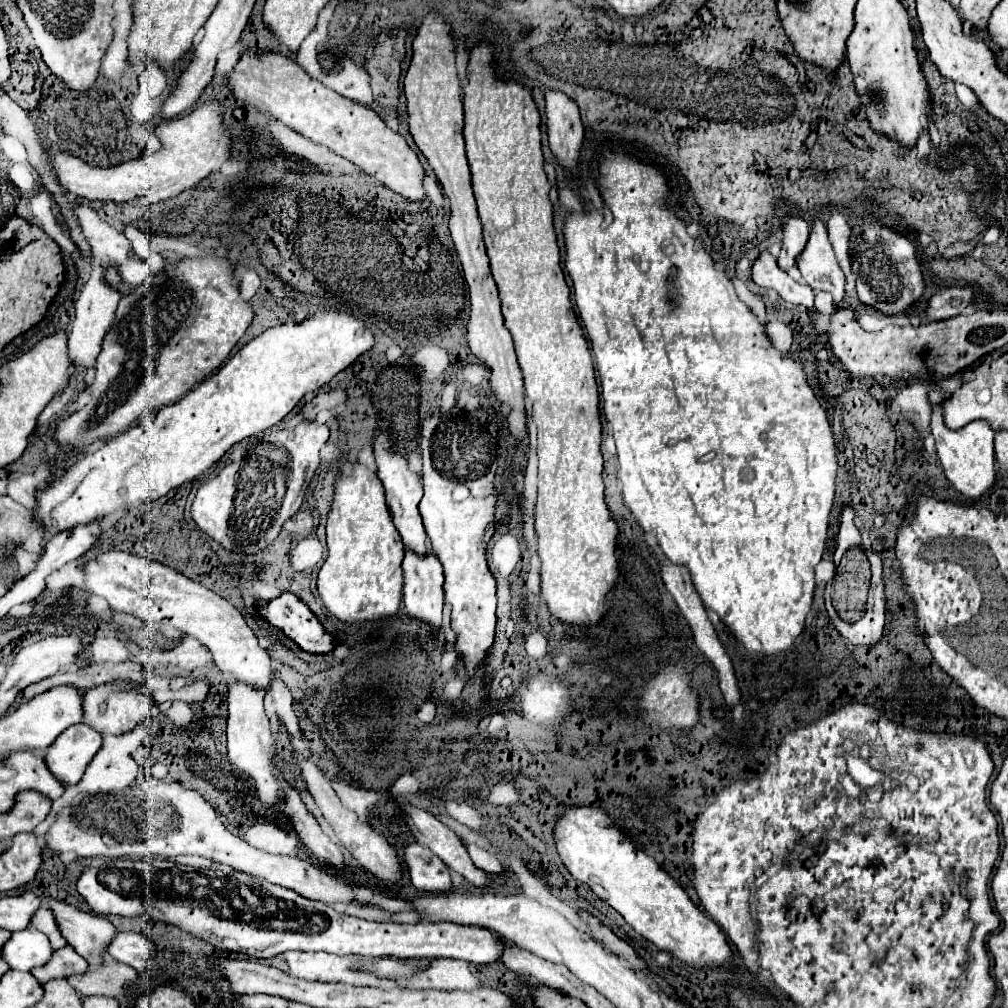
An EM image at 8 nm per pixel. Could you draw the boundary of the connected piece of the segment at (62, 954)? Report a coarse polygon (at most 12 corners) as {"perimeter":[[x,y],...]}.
{"perimeter":[[70,945],[30,973],[38,983],[88,971],[88,963]]}

